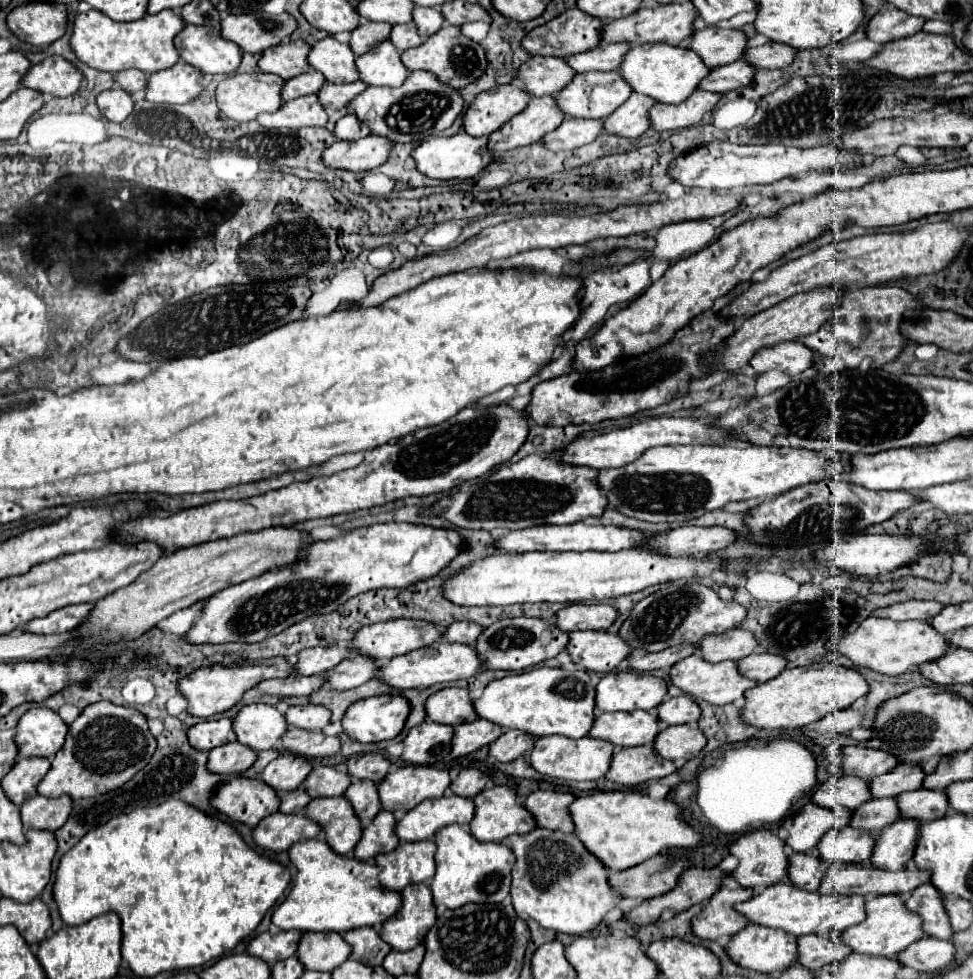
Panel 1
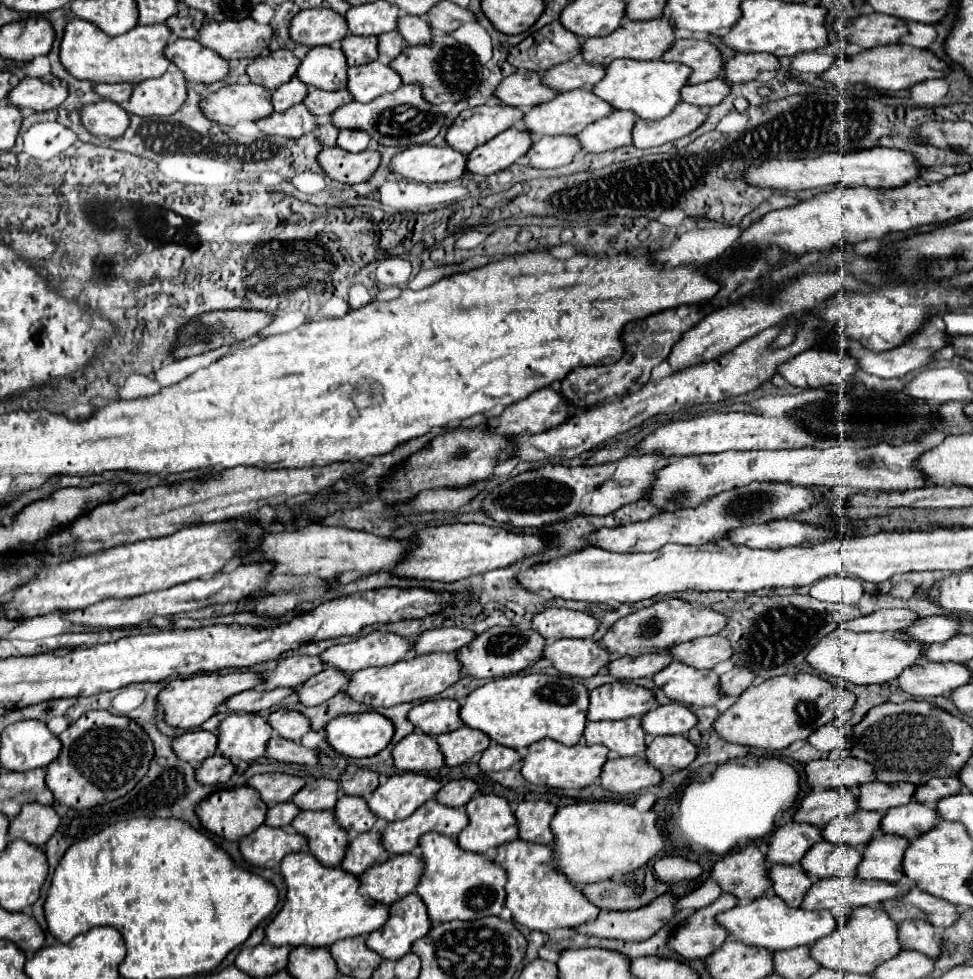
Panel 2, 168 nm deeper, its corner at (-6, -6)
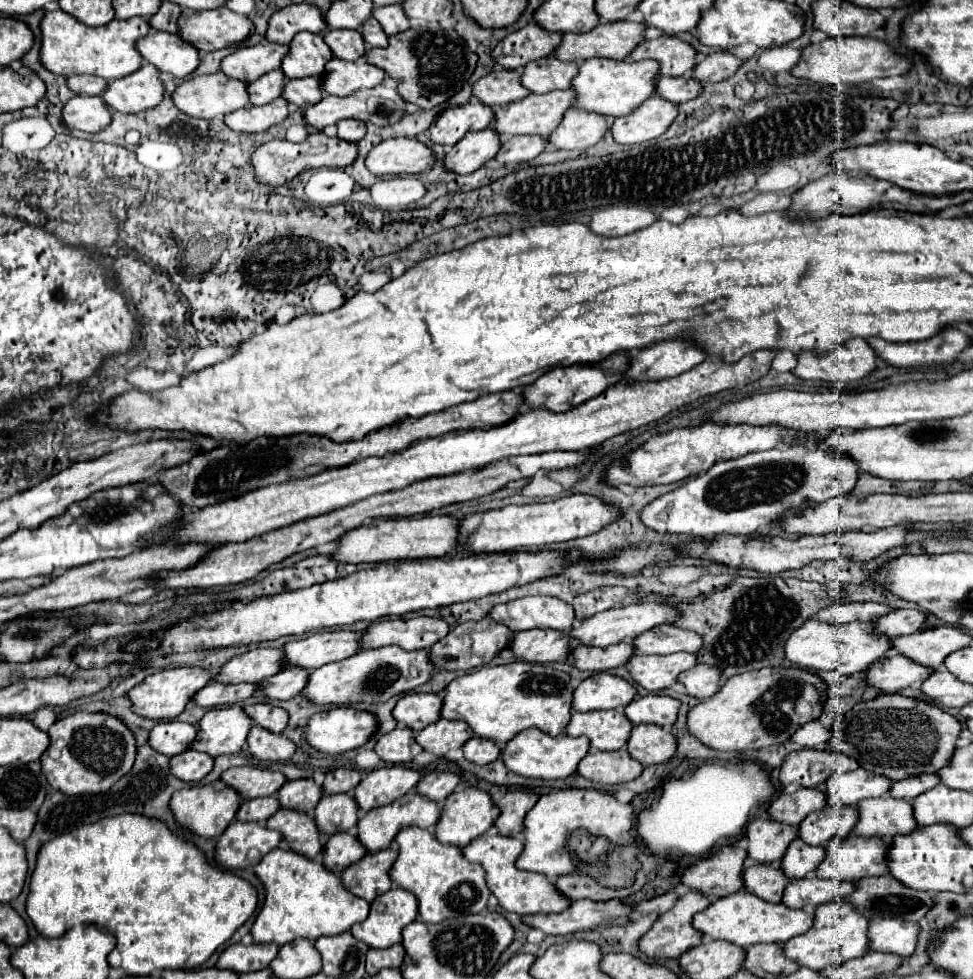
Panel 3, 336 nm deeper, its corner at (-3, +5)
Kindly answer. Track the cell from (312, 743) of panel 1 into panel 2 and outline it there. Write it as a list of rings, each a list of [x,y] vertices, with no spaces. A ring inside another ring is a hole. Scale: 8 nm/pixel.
[[[272,735],[266,745],[266,757],[282,763],[298,763],[298,765],[318,765],[318,751],[308,749],[302,743],[294,743],[282,739],[280,735]]]

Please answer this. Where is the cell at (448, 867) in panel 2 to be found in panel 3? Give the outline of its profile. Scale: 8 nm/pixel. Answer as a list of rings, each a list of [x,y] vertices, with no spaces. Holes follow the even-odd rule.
[[[413,826],[403,828],[397,834],[395,842],[399,844],[399,858],[393,864],[389,876],[399,888],[405,888],[405,890],[409,890],[417,896],[417,900],[419,900],[419,918],[423,922],[437,924],[437,922],[441,922],[445,918],[451,918],[451,916],[477,914],[477,912],[483,912],[487,908],[487,900],[489,900],[491,892],[489,892],[489,886],[485,884],[485,870],[481,868],[481,864],[473,864],[473,862],[465,860],[465,856],[461,856],[461,848],[441,844],[431,830],[413,828]]]

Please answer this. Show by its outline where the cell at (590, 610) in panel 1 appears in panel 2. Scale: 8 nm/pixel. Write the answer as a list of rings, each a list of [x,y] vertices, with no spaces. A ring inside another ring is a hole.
[[[546,609],[532,617],[532,631],[540,633],[546,641],[564,637],[590,637],[598,629],[598,621],[582,611],[572,609]]]

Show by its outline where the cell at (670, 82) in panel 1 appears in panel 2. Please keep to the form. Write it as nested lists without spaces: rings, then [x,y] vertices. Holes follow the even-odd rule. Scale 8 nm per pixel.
[[[616,59],[606,67],[604,77],[592,87],[592,93],[618,111],[632,111],[638,119],[662,119],[680,101],[680,89],[688,81],[688,69],[680,63]]]

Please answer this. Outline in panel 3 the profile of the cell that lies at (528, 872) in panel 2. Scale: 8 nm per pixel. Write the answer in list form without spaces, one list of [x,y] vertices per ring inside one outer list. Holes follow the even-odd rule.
[[[497,832],[483,834],[475,838],[469,846],[463,848],[463,856],[471,862],[479,862],[487,872],[487,886],[497,896],[499,906],[507,912],[515,912],[519,916],[531,916],[531,914],[551,914],[551,912],[563,912],[569,908],[571,900],[565,900],[565,896],[557,896],[557,888],[553,888],[553,882],[547,876],[541,876],[537,872],[521,872],[515,862],[517,856],[521,856],[523,840],[521,838],[507,838]]]

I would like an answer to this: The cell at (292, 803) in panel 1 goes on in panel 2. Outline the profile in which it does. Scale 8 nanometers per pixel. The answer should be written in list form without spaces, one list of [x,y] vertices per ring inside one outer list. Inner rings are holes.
[[[286,801],[286,803],[276,803],[276,805],[270,805],[268,811],[266,811],[266,825],[268,827],[286,827],[292,823],[292,819],[300,813],[300,809],[292,803],[292,801]]]

